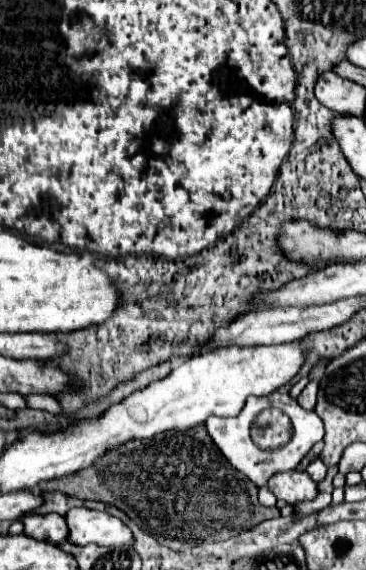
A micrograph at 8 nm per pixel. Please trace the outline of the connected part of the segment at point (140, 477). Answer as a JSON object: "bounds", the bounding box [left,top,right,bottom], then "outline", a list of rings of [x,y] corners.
{"bounds":[41,425,279,553],"outline":[[[203,425],[185,431],[165,431],[151,439],[133,439],[107,451],[91,467],[61,479],[43,481],[41,489],[115,505],[145,533],[177,553],[183,545],[223,541],[231,531],[241,533],[261,521],[279,517],[277,507],[259,505],[257,487],[229,465]]]}

